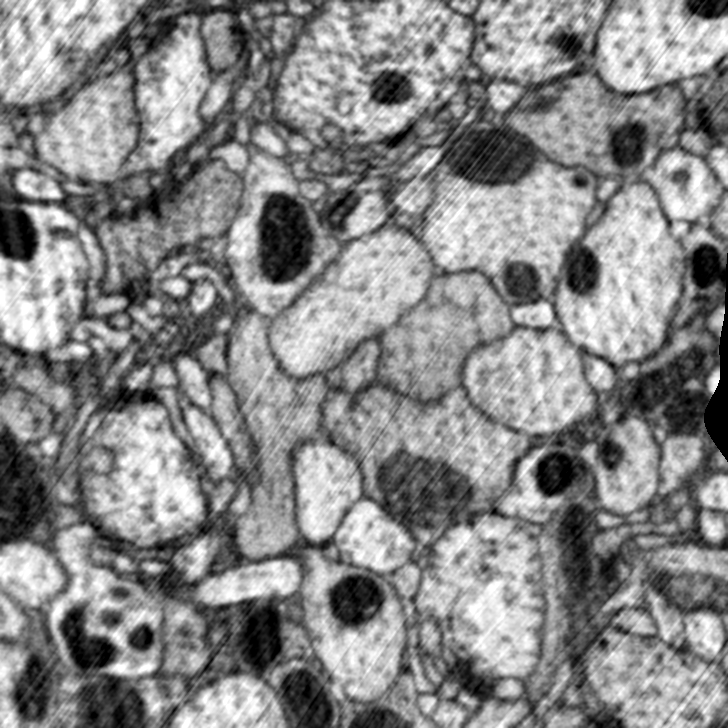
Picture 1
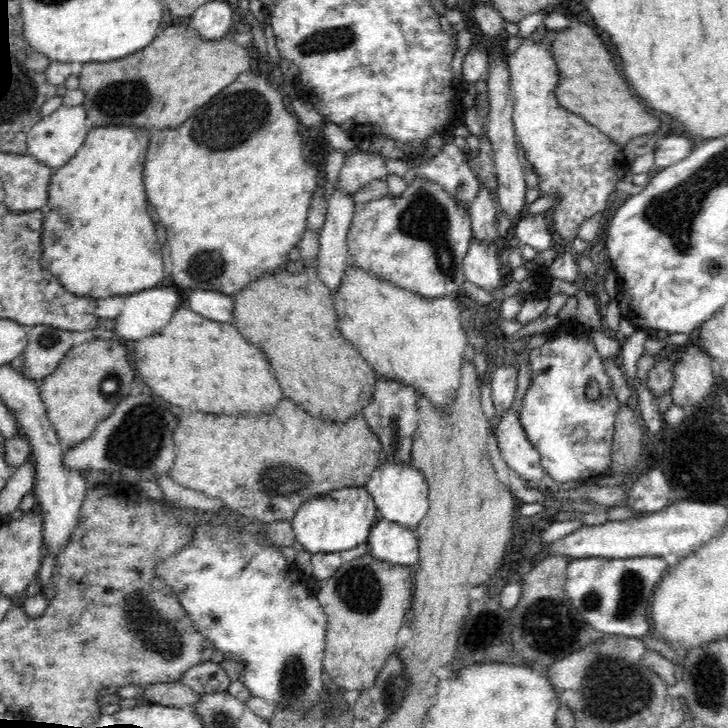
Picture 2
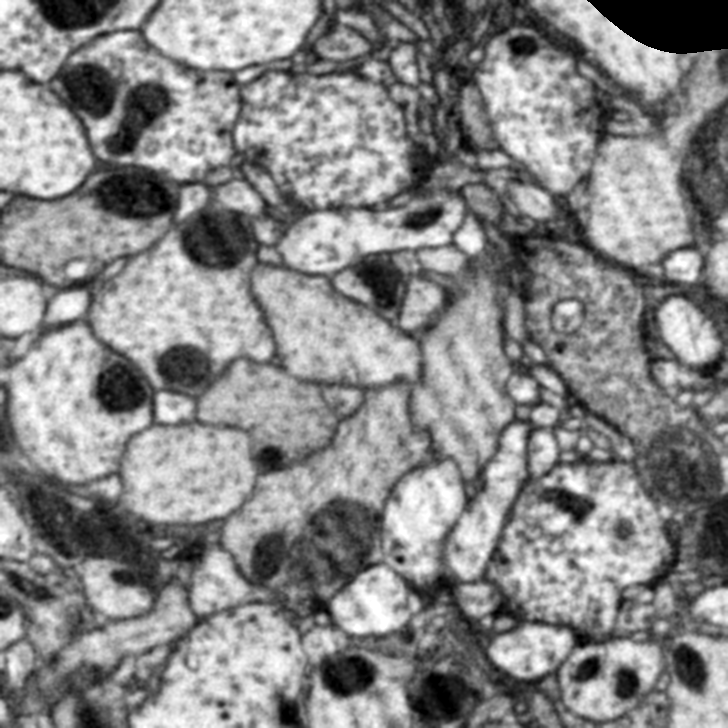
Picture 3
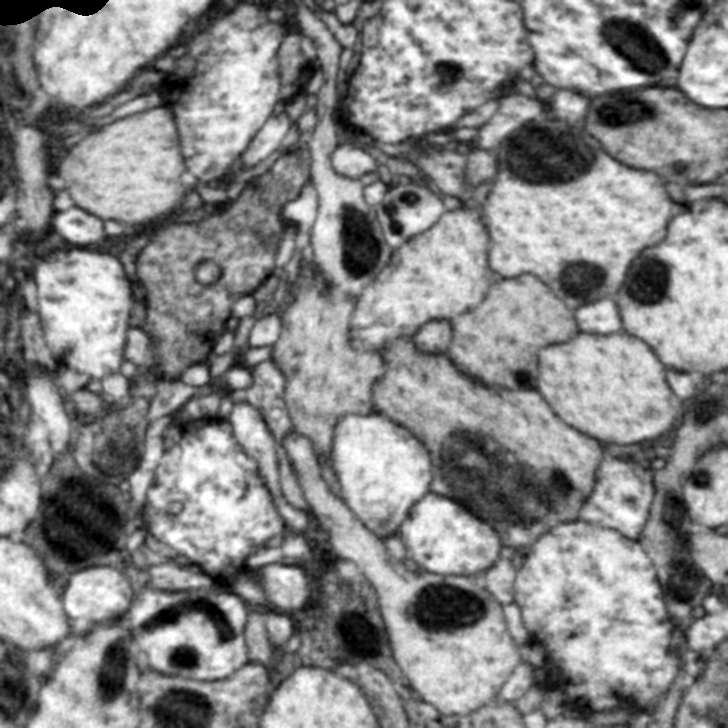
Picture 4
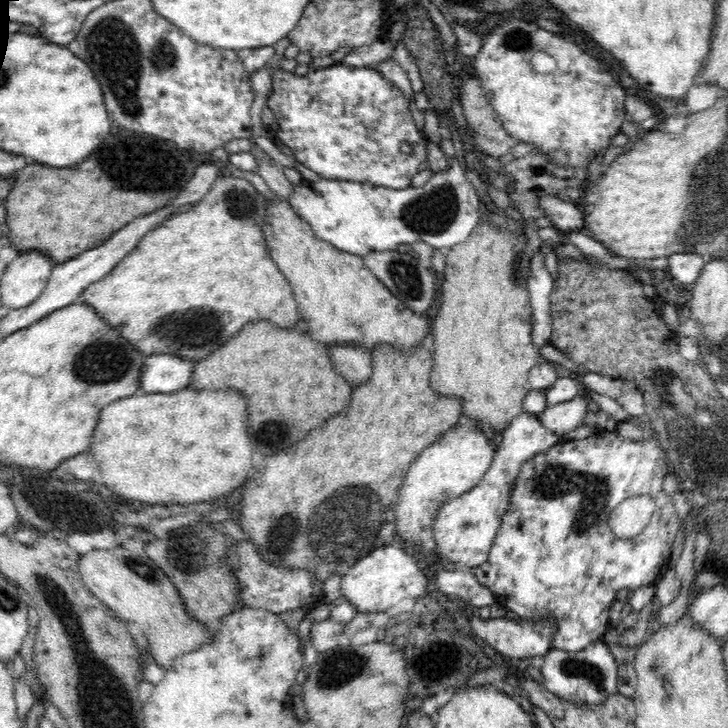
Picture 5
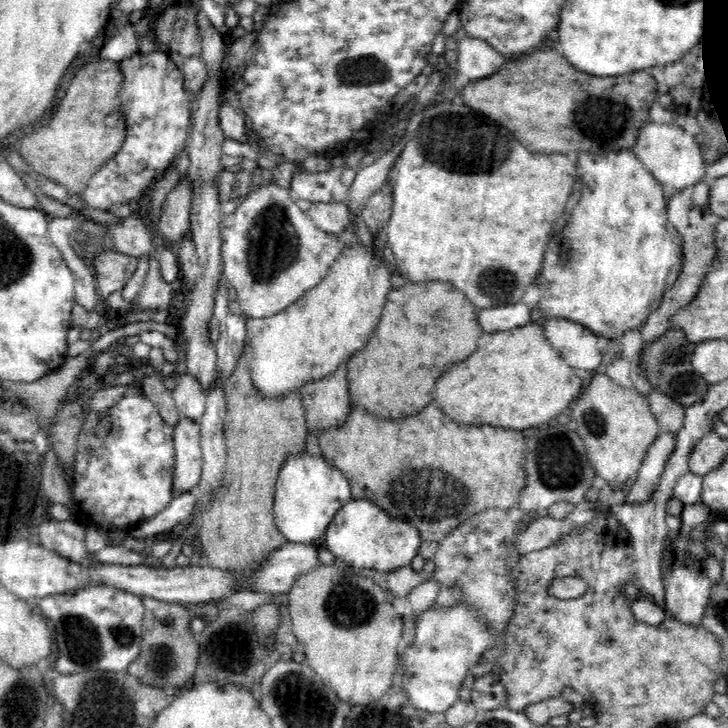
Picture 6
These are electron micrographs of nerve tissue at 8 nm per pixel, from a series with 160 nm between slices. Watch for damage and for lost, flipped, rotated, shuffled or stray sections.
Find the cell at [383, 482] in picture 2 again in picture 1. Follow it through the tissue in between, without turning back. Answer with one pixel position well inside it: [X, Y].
[328, 484]

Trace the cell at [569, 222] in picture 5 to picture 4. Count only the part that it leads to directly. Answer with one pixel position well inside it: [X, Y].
[271, 135]

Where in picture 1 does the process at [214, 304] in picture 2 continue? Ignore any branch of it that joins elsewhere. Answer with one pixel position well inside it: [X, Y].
[541, 315]

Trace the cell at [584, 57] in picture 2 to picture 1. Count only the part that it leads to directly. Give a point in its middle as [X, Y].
[88, 141]

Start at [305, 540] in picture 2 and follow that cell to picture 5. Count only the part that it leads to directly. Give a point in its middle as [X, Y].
[382, 579]

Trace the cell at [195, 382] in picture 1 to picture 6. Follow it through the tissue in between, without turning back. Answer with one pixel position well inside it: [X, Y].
[189, 396]

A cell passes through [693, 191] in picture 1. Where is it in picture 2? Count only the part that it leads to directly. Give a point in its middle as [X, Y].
[58, 137]

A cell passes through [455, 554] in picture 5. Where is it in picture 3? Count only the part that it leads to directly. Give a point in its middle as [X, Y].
[470, 547]

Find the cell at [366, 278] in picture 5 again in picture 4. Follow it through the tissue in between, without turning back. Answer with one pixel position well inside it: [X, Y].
[442, 270]

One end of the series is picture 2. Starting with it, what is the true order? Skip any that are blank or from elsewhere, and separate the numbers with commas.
2, 6, 1, 4, 3, 5

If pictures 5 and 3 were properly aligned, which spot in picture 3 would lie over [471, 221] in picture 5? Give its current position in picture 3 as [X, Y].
[462, 224]

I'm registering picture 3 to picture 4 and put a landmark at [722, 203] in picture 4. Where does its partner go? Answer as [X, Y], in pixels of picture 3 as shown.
[50, 302]

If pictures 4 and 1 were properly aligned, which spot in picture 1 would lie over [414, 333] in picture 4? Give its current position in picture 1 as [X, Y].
[348, 330]

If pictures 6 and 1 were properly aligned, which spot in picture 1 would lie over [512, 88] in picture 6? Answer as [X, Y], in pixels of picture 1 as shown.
[538, 107]

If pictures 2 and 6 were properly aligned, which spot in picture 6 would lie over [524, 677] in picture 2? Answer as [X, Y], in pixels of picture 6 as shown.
[180, 712]

